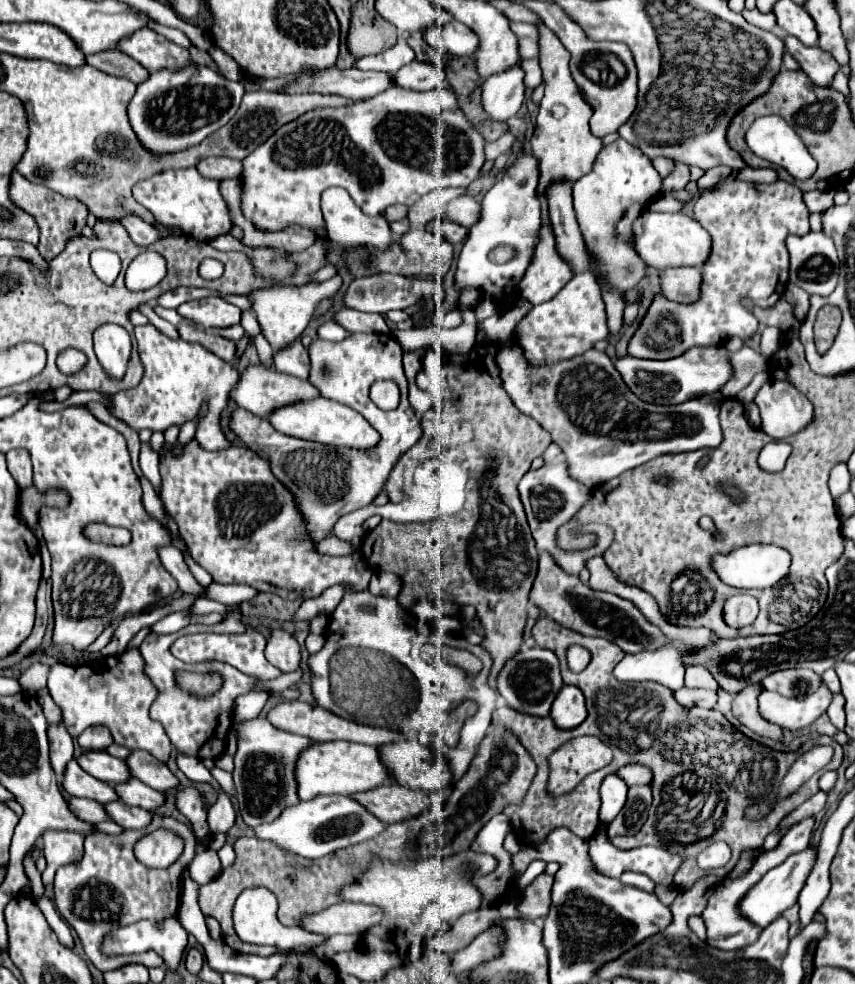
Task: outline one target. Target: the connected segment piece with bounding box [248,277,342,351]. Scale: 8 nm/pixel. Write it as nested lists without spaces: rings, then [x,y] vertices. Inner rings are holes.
[[[332,277],[330,281],[324,283],[306,283],[302,287],[294,287],[294,285],[272,285],[272,287],[262,287],[260,291],[254,289],[248,299],[252,303],[252,309],[256,313],[256,319],[262,327],[264,337],[268,339],[268,343],[272,345],[272,349],[280,349],[286,347],[288,343],[292,343],[296,337],[300,337],[300,333],[306,329],[306,325],[310,323],[310,319],[314,317],[316,305],[334,295],[340,289],[340,277]]]

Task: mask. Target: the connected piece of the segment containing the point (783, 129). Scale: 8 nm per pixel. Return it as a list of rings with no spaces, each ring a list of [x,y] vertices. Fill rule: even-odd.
[[[776,115],[756,119],[750,125],[750,129],[746,131],[744,139],[746,139],[746,145],[750,147],[750,151],[754,155],[758,155],[760,159],[766,159],[766,161],[786,169],[794,179],[808,179],[816,171],[816,161],[806,151],[802,139],[796,135],[796,131],[792,131],[792,127],[788,123],[784,123],[784,119],[778,119]]]

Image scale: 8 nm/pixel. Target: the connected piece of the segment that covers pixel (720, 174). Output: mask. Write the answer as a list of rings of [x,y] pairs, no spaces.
[[[724,165],[706,169],[704,175],[696,181],[696,183],[698,183],[698,189],[708,189],[708,187],[716,185],[716,183],[718,183],[720,179],[724,179],[724,175],[728,175],[728,173],[732,173],[732,169],[728,169],[728,167],[724,167]]]

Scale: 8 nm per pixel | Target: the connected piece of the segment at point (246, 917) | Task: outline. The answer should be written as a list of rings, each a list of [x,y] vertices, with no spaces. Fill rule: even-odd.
[[[258,887],[258,889],[246,889],[236,905],[234,905],[234,931],[238,933],[238,937],[244,943],[254,943],[254,945],[272,945],[278,949],[292,949],[298,945],[318,945],[324,943],[326,939],[320,939],[320,935],[308,935],[308,931],[300,929],[300,927],[284,927],[278,919],[276,919],[276,897],[272,895],[272,891],[268,891],[266,887]]]

